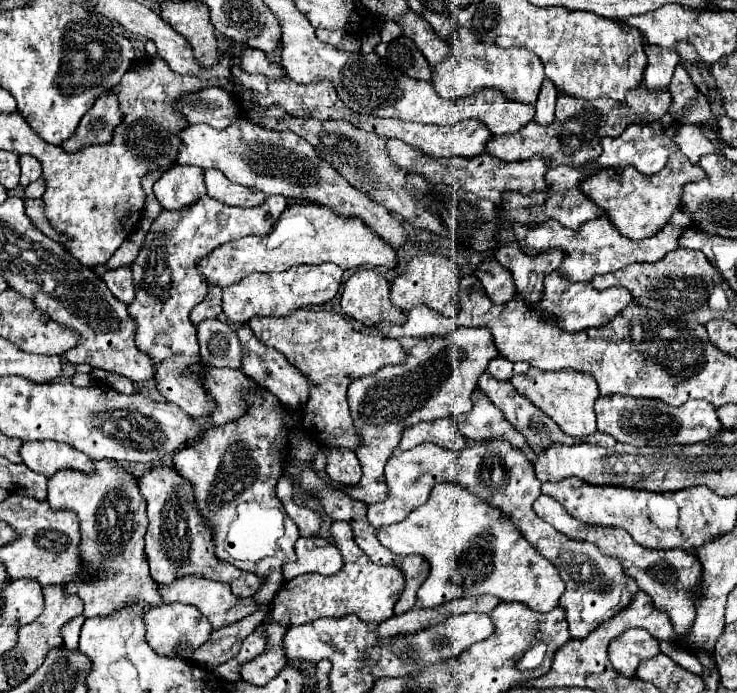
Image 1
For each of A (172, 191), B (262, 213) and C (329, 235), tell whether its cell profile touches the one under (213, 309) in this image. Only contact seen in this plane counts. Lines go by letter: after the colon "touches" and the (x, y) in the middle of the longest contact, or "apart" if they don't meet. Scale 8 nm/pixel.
A: apart
B: touches (196, 304)
C: touches (215, 283)

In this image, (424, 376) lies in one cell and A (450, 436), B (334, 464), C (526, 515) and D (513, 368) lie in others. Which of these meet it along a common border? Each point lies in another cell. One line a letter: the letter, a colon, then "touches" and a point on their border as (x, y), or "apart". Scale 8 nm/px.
A: touches (420, 423)
B: touches (361, 472)
C: touches (384, 479)
D: touches (489, 361)

